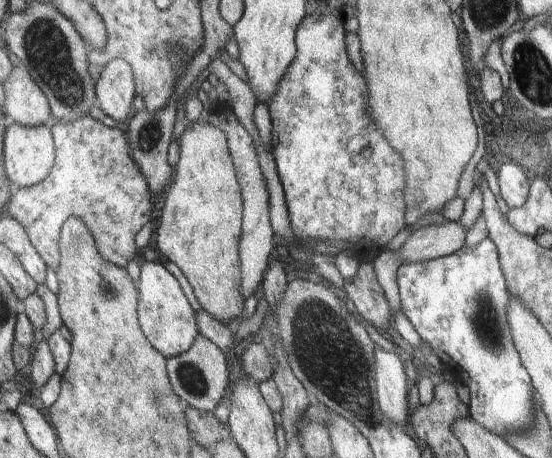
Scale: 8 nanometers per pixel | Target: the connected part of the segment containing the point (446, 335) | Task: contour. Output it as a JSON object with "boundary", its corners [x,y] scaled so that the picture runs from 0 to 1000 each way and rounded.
{"boundary":[[[884,517],[871,531],[861,533],[861,539],[839,537],[832,548],[819,552],[812,559],[788,563],[783,568],[770,568],[761,572],[730,572],[721,587],[719,605],[721,633],[725,640],[725,659],[728,681],[741,694],[741,701],[748,707],[752,723],[759,729],[759,736],[766,747],[777,751],[788,766],[793,766],[803,782],[808,784],[815,803],[839,823],[842,834],[850,838],[851,876],[848,891],[851,897],[851,910],[857,913],[871,932],[882,934],[889,945],[915,956],[917,952],[928,952],[929,948],[947,948],[949,943],[964,943],[971,928],[971,854],[964,838],[960,819],[955,814],[951,801],[947,801],[940,773],[933,762],[926,721],[918,701],[918,668],[924,659],[924,648],[918,646],[917,609],[913,607],[906,566],[902,559],[902,544],[897,533]]]}

